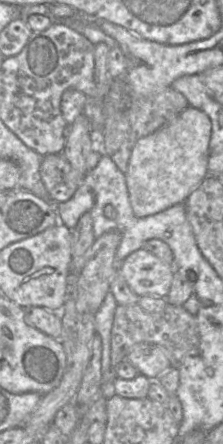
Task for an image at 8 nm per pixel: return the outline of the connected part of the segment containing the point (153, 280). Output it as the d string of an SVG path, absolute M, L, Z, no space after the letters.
M141 248L118 263L118 272L139 297L167 298L175 267Z

